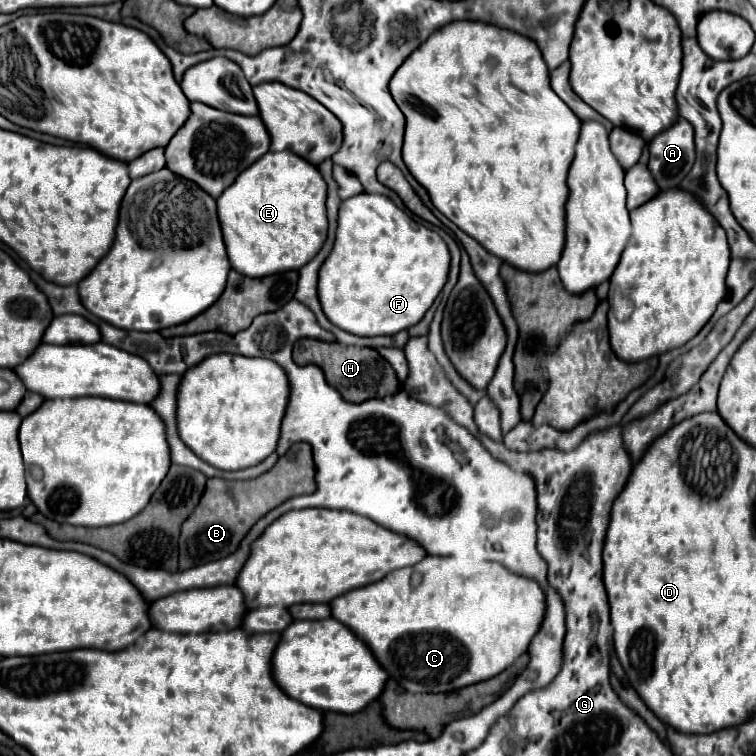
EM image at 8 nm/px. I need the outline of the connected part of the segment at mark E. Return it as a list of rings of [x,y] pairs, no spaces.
[[[289,150],[261,156],[217,198],[231,268],[249,278],[265,278],[305,266],[327,238],[325,198],[327,184],[305,158]]]

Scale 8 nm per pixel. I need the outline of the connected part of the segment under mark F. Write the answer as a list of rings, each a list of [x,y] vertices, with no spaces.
[[[381,194],[353,196],[339,206],[335,244],[319,272],[325,316],[349,334],[393,336],[417,324],[447,282],[449,250],[433,230],[415,222]]]

